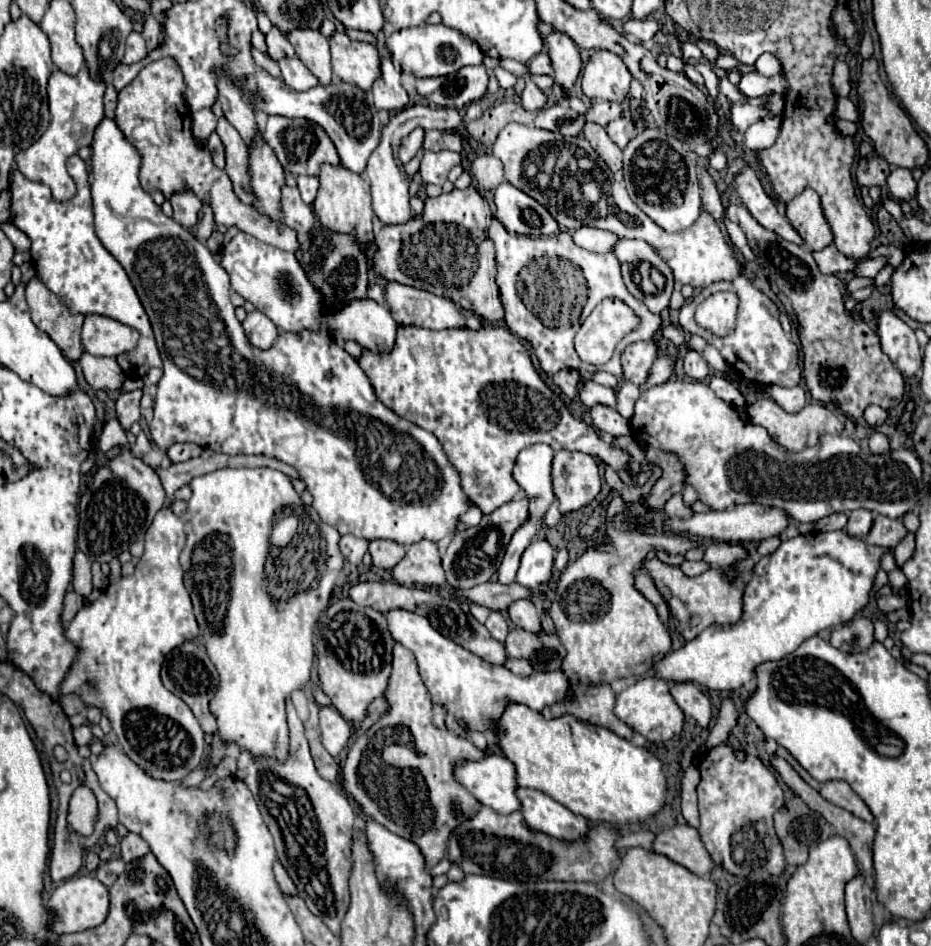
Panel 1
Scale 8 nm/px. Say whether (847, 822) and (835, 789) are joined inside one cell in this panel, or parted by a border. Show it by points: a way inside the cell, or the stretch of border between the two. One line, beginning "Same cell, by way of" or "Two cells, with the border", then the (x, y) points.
Two cells, with the border (817, 789), (828, 802), (832, 802), (832, 804), (848, 810), (848, 812), (852, 812), (854, 816), (859, 816), (867, 822)

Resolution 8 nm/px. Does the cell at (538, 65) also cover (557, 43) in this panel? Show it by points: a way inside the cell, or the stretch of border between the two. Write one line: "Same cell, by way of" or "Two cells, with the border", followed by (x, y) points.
Two cells, with the border (545, 49), (547, 53), (550, 55), (551, 63), (554, 67), (555, 74), (553, 77)

